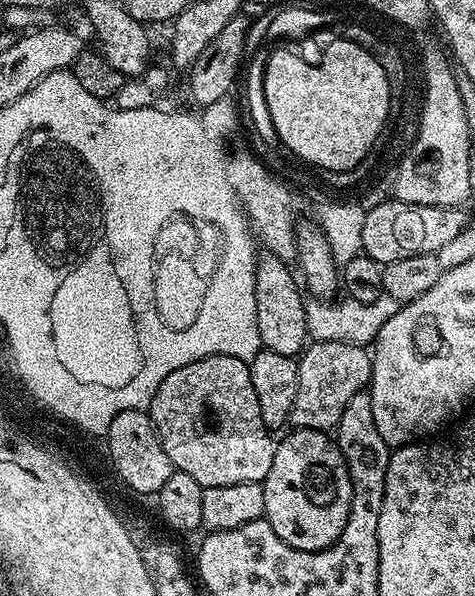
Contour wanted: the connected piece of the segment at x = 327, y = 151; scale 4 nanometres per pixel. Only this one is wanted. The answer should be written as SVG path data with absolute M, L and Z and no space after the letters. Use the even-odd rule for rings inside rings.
M340 37L325 51L321 63L308 63L293 51L277 51L265 59L265 93L271 121L280 142L308 164L321 163L325 168L349 168L356 164L378 133L377 115L381 115L381 89L385 77L377 75L379 61L367 49Z

